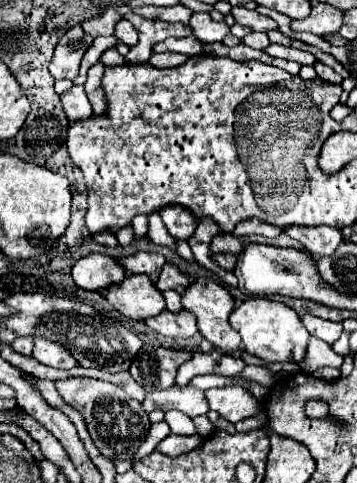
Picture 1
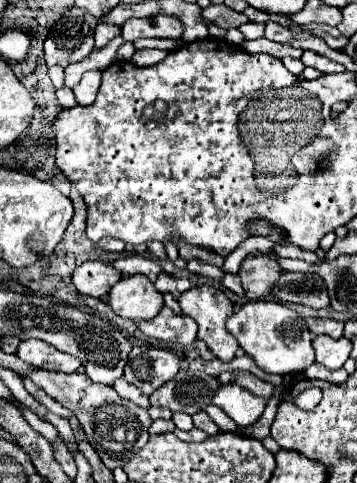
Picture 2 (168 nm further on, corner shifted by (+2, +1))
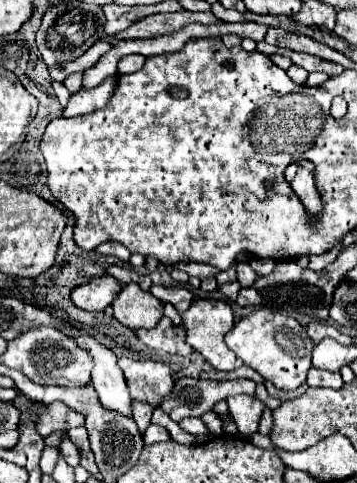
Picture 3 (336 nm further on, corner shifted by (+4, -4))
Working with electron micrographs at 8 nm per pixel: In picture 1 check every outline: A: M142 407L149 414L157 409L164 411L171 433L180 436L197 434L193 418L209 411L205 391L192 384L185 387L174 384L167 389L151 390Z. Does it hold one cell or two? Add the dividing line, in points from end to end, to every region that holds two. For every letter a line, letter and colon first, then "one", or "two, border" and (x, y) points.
A: two, border (165, 412), (177, 409), (192, 418)

